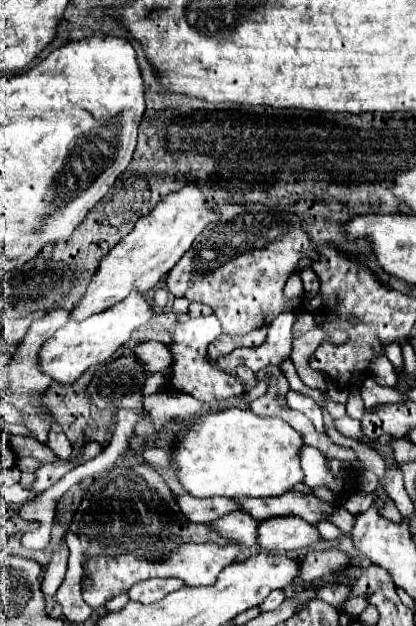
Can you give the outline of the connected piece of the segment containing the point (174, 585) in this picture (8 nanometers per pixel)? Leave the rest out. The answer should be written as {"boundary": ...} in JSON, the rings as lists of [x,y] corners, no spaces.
{"boundary":[[[152,578],[142,584],[136,584],[128,592],[128,596],[130,596],[130,600],[146,600],[146,604],[152,604],[152,602],[158,602],[168,592],[178,590],[180,586],[182,586],[182,582],[174,580],[174,578]]]}

